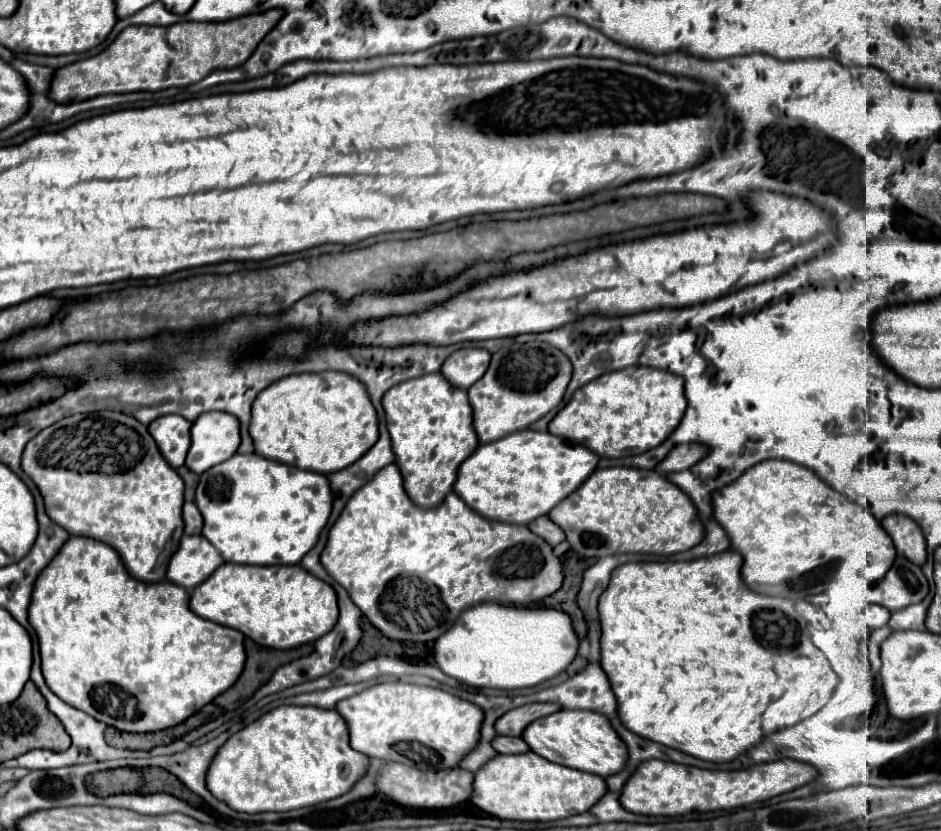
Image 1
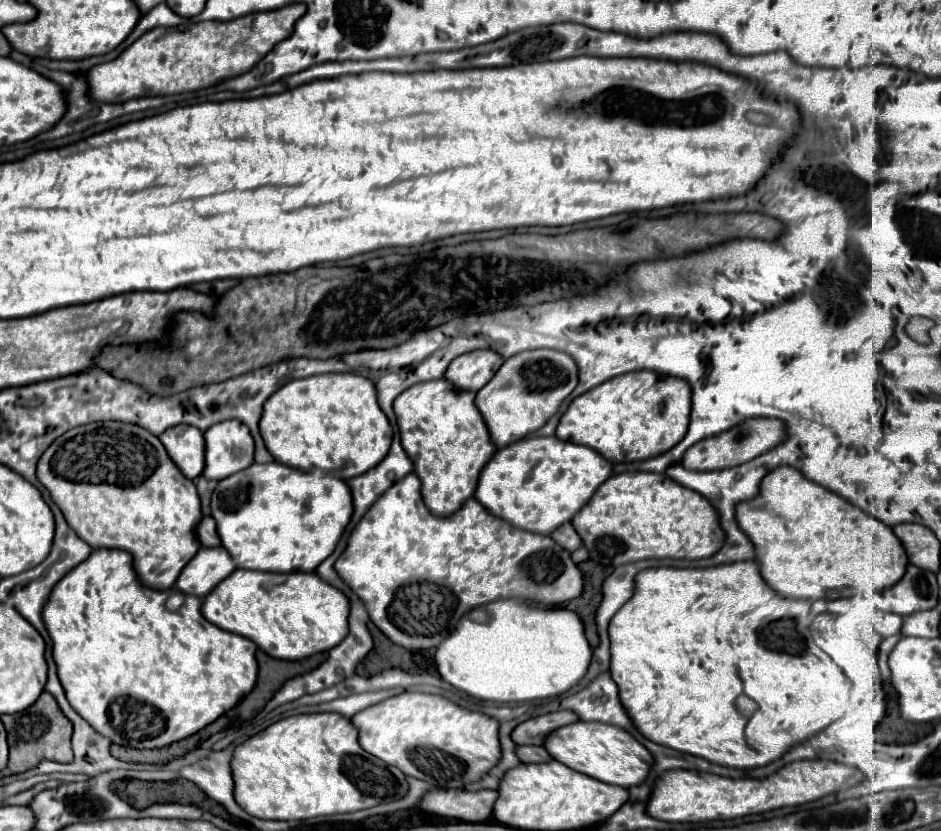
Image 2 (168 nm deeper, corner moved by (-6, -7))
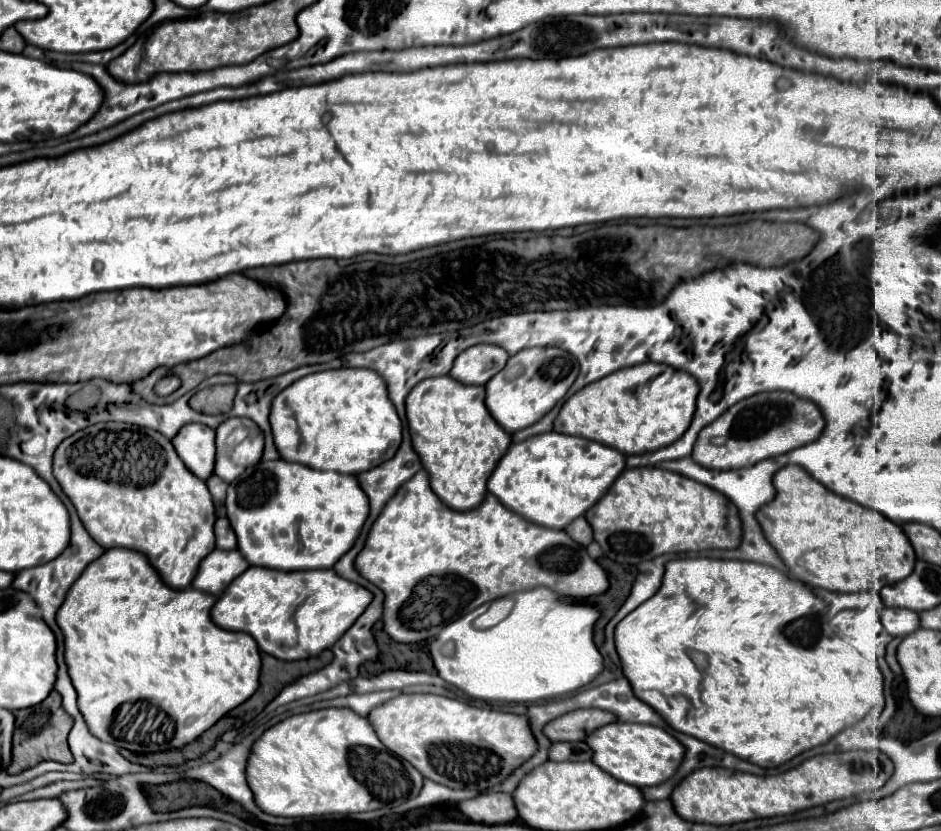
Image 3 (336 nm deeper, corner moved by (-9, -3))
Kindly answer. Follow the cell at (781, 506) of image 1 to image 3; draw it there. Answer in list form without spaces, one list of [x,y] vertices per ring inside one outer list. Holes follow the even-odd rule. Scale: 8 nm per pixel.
[[[785,465],[783,469],[779,469],[773,477],[773,485],[777,489],[777,495],[771,503],[763,505],[757,511],[757,521],[793,579],[827,591],[855,593],[867,589],[879,591],[883,585],[893,585],[895,581],[901,581],[903,577],[907,577],[907,573],[911,573],[915,565],[915,551],[911,549],[911,543],[907,541],[903,529],[881,513],[835,495],[797,465]]]

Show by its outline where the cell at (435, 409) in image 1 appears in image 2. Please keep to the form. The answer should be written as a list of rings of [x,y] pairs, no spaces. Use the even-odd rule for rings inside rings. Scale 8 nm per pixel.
[[[446,379],[416,383],[394,401],[402,447],[422,481],[422,497],[434,515],[456,513],[476,491],[478,475],[492,459],[496,445],[474,405],[474,393],[454,391]]]

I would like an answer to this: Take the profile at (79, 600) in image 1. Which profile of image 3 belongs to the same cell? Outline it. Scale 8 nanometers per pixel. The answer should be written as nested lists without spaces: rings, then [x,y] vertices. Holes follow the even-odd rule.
[[[113,547],[113,549],[107,549],[107,553],[103,553],[103,557],[99,557],[99,561],[93,561],[91,565],[87,565],[87,571],[83,571],[83,577],[79,577],[79,581],[75,581],[75,585],[71,585],[71,593],[67,593],[67,601],[63,601],[63,605],[59,607],[57,625],[61,627],[61,631],[65,635],[65,661],[67,661],[75,691],[79,695],[79,699],[77,699],[79,711],[83,713],[83,717],[95,737],[99,737],[101,741],[113,743],[117,747],[129,749],[133,753],[155,753],[155,751],[177,749],[177,747],[183,747],[185,743],[191,743],[193,739],[197,739],[217,719],[227,715],[231,709],[235,709],[237,705],[247,701],[257,691],[259,669],[261,669],[259,647],[257,647],[255,639],[247,633],[227,631],[227,629],[217,627],[209,617],[209,609],[213,607],[213,603],[215,603],[213,595],[197,591],[193,587],[171,589],[171,587],[163,585],[161,577],[155,573],[155,569],[151,569],[151,565],[147,565],[147,557],[143,557],[143,553],[139,553],[139,551]]]

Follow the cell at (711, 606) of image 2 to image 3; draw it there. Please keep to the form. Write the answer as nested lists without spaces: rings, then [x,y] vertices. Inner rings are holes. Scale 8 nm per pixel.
[[[705,557],[673,559],[665,565],[665,575],[663,575],[663,583],[661,583],[659,591],[651,599],[643,601],[643,605],[633,609],[615,627],[615,647],[617,647],[619,659],[621,659],[623,675],[629,679],[635,697],[645,701],[657,715],[661,715],[661,719],[669,727],[673,727],[679,733],[691,735],[699,741],[705,741],[713,747],[719,747],[727,753],[733,753],[759,767],[777,767],[811,747],[827,743],[831,737],[835,737],[845,727],[851,727],[853,723],[861,721],[871,711],[873,705],[879,703],[881,709],[885,705],[883,675],[881,675],[877,663],[875,663],[875,669],[869,667],[871,663],[863,655],[859,655],[843,639],[835,639],[829,631],[833,627],[827,625],[827,621],[829,621],[827,603],[821,601],[817,595],[813,595],[813,591],[807,589],[805,585],[791,581],[783,571],[779,571],[775,567],[753,563],[753,561],[725,561],[725,559],[705,559]]]

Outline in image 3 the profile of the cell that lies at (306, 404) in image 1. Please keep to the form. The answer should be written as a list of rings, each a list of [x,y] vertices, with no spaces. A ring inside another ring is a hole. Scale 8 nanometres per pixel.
[[[343,367],[301,377],[275,397],[271,403],[269,421],[279,455],[285,461],[301,463],[319,471],[337,471],[349,475],[363,473],[391,459],[401,443],[401,421],[387,397],[387,385],[375,371],[369,369]]]

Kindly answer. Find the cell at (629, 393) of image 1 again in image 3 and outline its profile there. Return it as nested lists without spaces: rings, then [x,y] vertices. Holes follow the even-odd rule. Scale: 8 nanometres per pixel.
[[[641,363],[615,371],[569,397],[555,419],[555,431],[603,443],[623,455],[657,451],[689,429],[697,393],[699,385],[689,373],[663,363]]]

